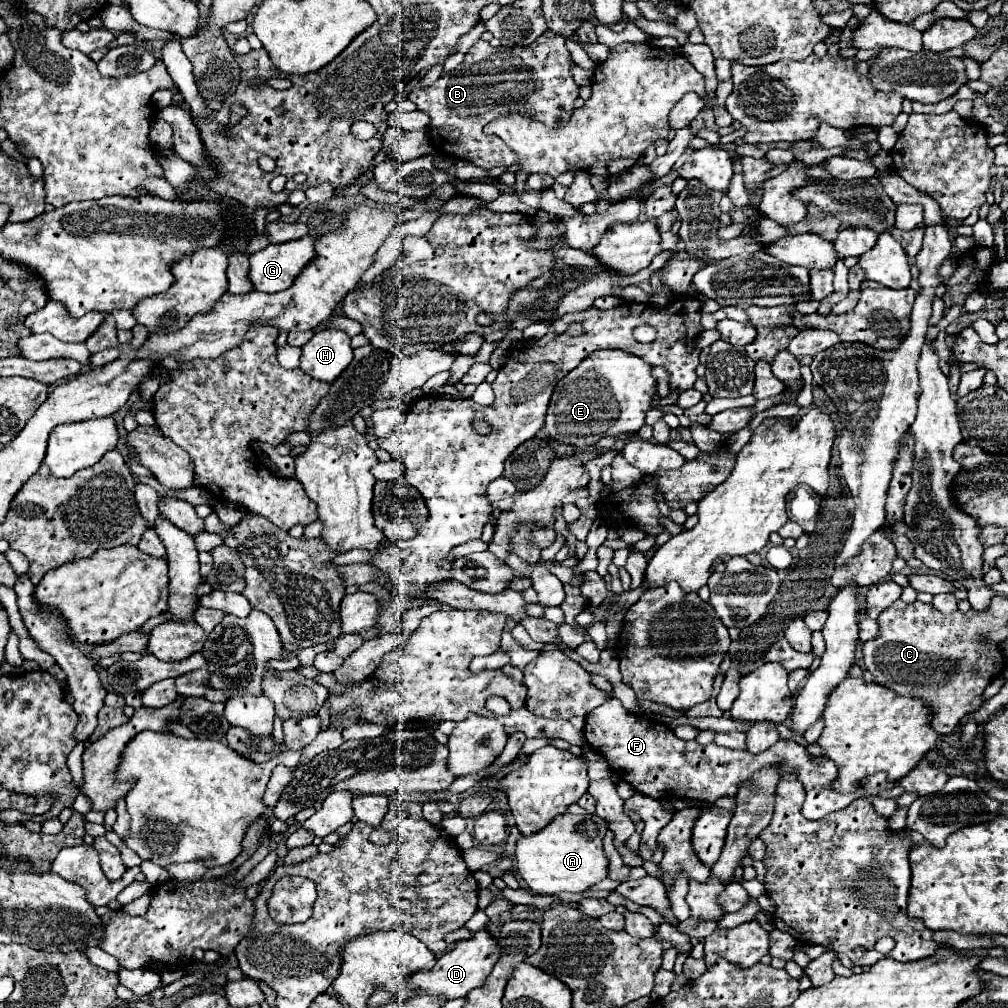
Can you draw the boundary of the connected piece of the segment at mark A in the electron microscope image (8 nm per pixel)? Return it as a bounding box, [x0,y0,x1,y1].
[516,813,608,895]

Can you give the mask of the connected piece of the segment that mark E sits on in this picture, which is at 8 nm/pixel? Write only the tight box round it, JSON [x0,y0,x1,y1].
[544,351,656,449]

